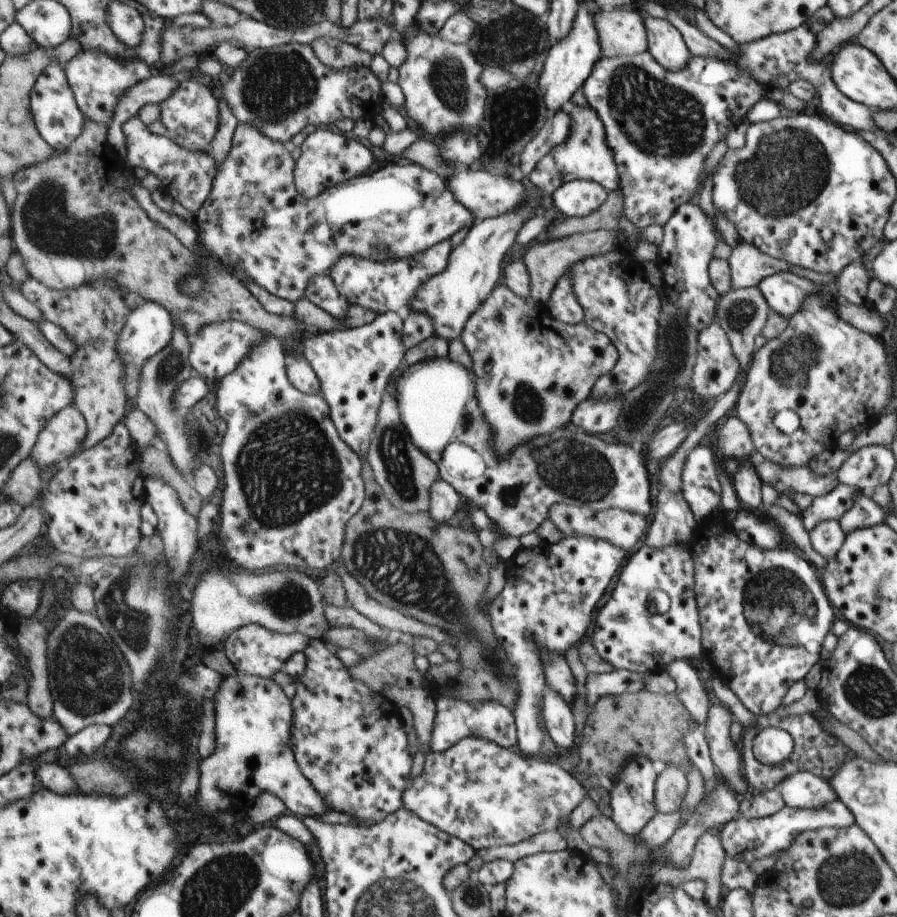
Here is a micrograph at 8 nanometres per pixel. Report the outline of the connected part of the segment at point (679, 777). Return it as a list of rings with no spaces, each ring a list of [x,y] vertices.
[[[667,765],[657,776],[655,806],[659,813],[671,814],[680,810],[687,788],[685,770]]]

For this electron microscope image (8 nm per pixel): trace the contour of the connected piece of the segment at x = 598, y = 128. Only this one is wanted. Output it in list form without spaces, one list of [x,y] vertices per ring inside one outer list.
[[[573,104],[567,114],[570,118],[566,142],[554,146],[531,171],[524,182],[550,198],[563,184],[575,179],[599,183],[608,192],[619,188],[619,175],[612,150],[607,146],[604,126],[598,114],[591,108]]]

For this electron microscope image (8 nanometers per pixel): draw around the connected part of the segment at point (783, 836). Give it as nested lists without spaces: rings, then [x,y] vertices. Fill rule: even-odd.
[[[839,800],[822,806],[821,809],[798,809],[785,805],[781,810],[766,817],[747,817],[741,815],[717,829],[721,846],[727,856],[749,864],[759,862],[759,858],[770,854],[781,854],[797,834],[804,830],[815,830],[821,827],[845,828],[855,822],[851,811]]]

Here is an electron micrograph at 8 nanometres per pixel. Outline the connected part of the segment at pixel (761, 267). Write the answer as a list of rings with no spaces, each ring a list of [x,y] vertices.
[[[738,241],[731,248],[729,263],[731,289],[756,287],[758,282],[775,273],[789,271],[789,264],[783,259],[760,251],[753,243]]]

